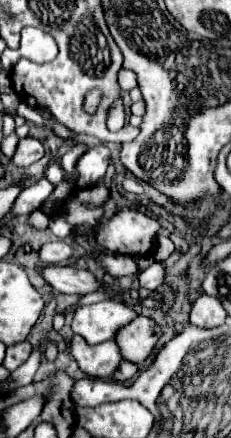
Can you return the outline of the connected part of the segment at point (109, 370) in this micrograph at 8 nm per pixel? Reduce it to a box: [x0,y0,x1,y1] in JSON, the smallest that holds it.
[68,335,122,379]

